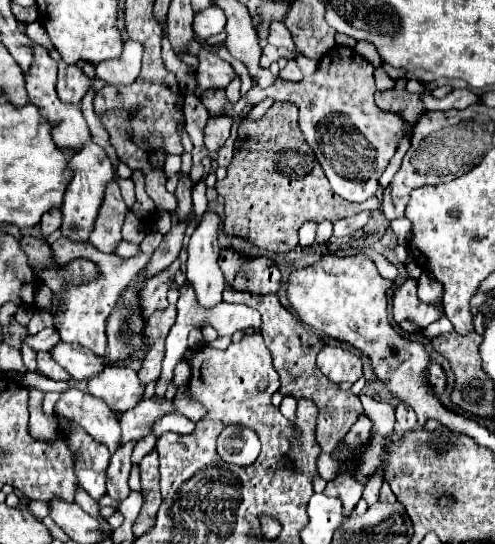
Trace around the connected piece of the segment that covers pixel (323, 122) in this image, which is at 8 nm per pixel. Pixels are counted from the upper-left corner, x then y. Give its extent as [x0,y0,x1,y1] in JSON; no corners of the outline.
[202,46,404,202]

